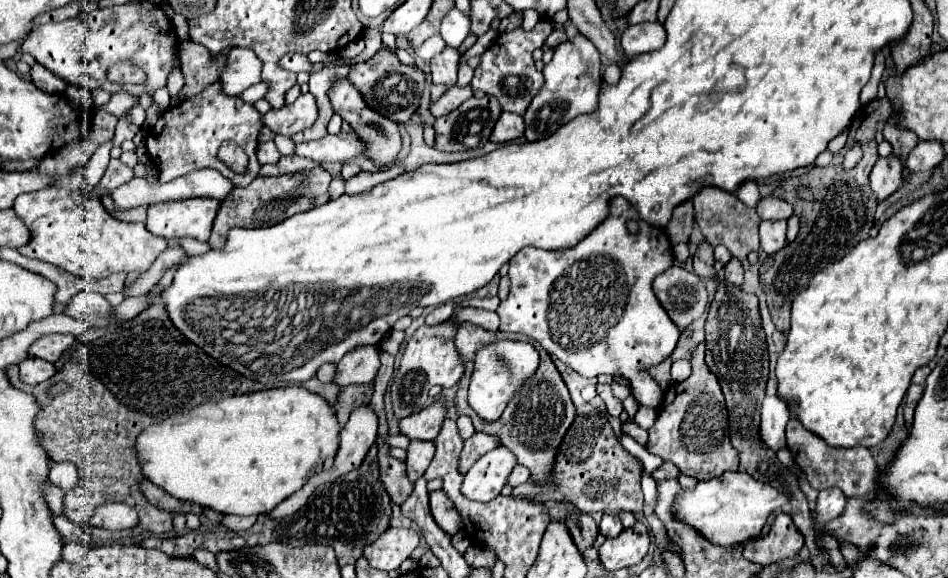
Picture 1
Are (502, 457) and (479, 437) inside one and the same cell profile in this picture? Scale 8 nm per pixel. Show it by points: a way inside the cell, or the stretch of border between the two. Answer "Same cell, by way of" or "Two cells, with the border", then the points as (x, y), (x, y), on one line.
Two cells, with the border (465, 473), (482, 456), (484, 456), (484, 454), (487, 454), (488, 452), (495, 450), (497, 447), (500, 447), (501, 445)

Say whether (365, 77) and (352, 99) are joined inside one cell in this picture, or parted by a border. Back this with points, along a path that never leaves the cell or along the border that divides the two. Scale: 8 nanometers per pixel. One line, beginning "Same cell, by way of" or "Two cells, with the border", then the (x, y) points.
Two cells, with the border (347, 76), (348, 80), (351, 80), (354, 86), (358, 88), (360, 94), (362, 94), (372, 110), (399, 123)

